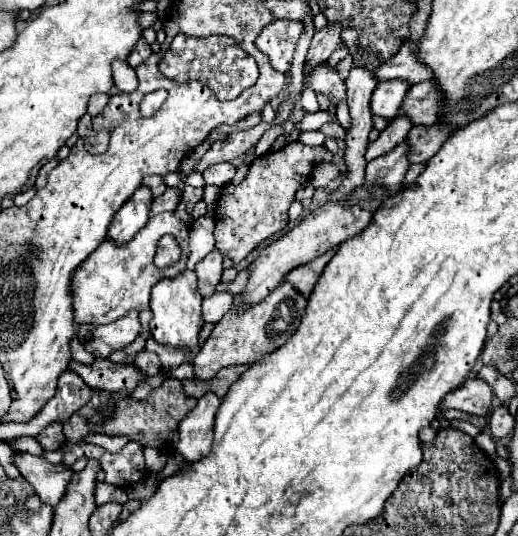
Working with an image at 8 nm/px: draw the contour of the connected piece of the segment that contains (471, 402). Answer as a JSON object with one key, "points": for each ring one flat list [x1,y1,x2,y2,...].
{"points":[[467,378,467,382,463,382,457,390,445,396,439,412,443,414,445,410,455,408,473,416,487,416,491,398,493,398,493,390,481,378]]}

